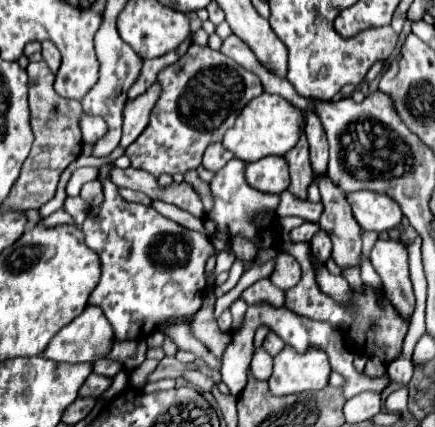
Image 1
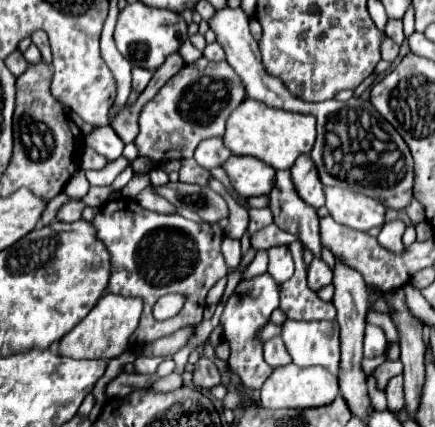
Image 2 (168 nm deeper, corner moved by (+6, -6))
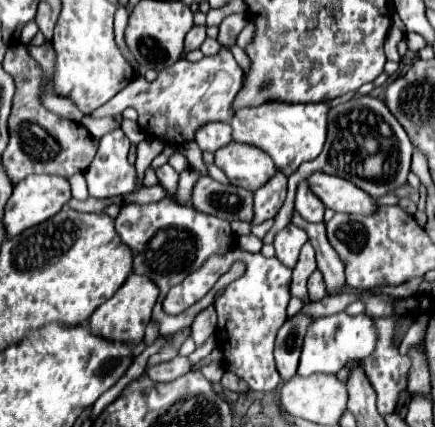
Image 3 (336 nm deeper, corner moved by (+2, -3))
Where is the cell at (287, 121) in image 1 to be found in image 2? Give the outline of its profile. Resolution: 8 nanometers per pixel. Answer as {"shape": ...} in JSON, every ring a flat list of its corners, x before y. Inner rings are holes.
{"shape":[[246,98,230,114,228,124,226,124,226,134,224,134,224,146,232,154,258,158,276,170,292,168,292,164,296,162,300,154,312,150,314,140,316,140,314,116,288,112,282,108,270,108,270,106,264,106,264,102,256,102,250,98]]}

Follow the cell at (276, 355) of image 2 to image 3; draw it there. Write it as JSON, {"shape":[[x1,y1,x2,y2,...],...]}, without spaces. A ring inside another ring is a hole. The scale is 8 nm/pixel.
{"shape":[[298,313,298,315,290,317,278,331,274,357,276,357,278,373,280,373,280,377,284,381,288,381,290,377,296,375,298,359,300,359,300,351,302,351,302,343,304,343,304,335,308,331,308,323,312,323,312,321,314,319,310,315]]}

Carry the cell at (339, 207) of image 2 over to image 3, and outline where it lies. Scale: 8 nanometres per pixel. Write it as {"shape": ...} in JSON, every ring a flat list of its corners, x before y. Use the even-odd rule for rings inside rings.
{"shape":[[316,173,310,175,306,181,312,193,316,193,318,199,332,211,370,215,378,209,374,205,374,199,368,193,360,191,360,187,356,187,354,183,348,183,348,179]]}

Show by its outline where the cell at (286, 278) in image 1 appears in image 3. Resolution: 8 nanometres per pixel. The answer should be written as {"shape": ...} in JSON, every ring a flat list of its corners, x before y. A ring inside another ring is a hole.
{"shape":[[286,225,282,231,276,233,274,237,274,247,276,247,276,257,286,265,286,267,294,267,298,253,302,249,302,245,308,241,306,233,302,227,296,225]]}

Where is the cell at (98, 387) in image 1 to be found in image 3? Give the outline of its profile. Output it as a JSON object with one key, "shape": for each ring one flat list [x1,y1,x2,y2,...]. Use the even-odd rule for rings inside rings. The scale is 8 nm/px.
{"shape":[[176,357,172,361,168,361,168,363,160,363,156,367,148,367,146,375,150,379,154,379,154,381,172,381,176,377,182,377,182,375,190,373,192,367,194,365,190,363,188,357]]}

